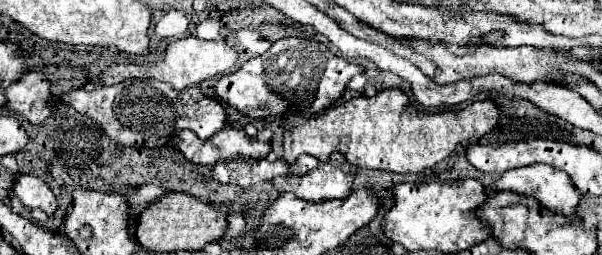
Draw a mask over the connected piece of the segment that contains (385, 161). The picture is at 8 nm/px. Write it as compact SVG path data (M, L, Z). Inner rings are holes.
M392 87L376 93L374 97L356 97L334 105L334 109L326 109L318 115L290 117L290 127L284 133L284 159L286 163L294 163L298 155L308 153L326 163L332 153L340 151L354 167L392 173L422 173L424 169L446 159L460 141L472 137L480 139L492 131L498 125L498 119L500 109L490 99L474 101L462 111L426 113L412 105L402 89Z

